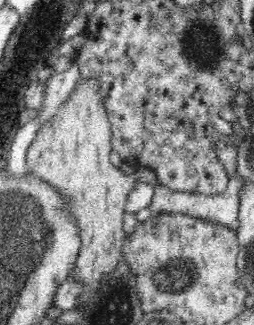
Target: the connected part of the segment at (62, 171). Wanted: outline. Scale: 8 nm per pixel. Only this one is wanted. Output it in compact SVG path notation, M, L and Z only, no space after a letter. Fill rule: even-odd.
M84 76L90 81L80 81L70 99L60 107L58 115L42 127L27 149L26 167L50 187L56 187L69 200L69 211L77 219L81 235L79 251L71 279L81 283L82 293L77 303L82 305L86 297L96 295L104 277L116 271L123 257L124 227L122 215L125 201L136 185L136 173L124 175L110 162L111 129L105 104L101 100L97 76Z

